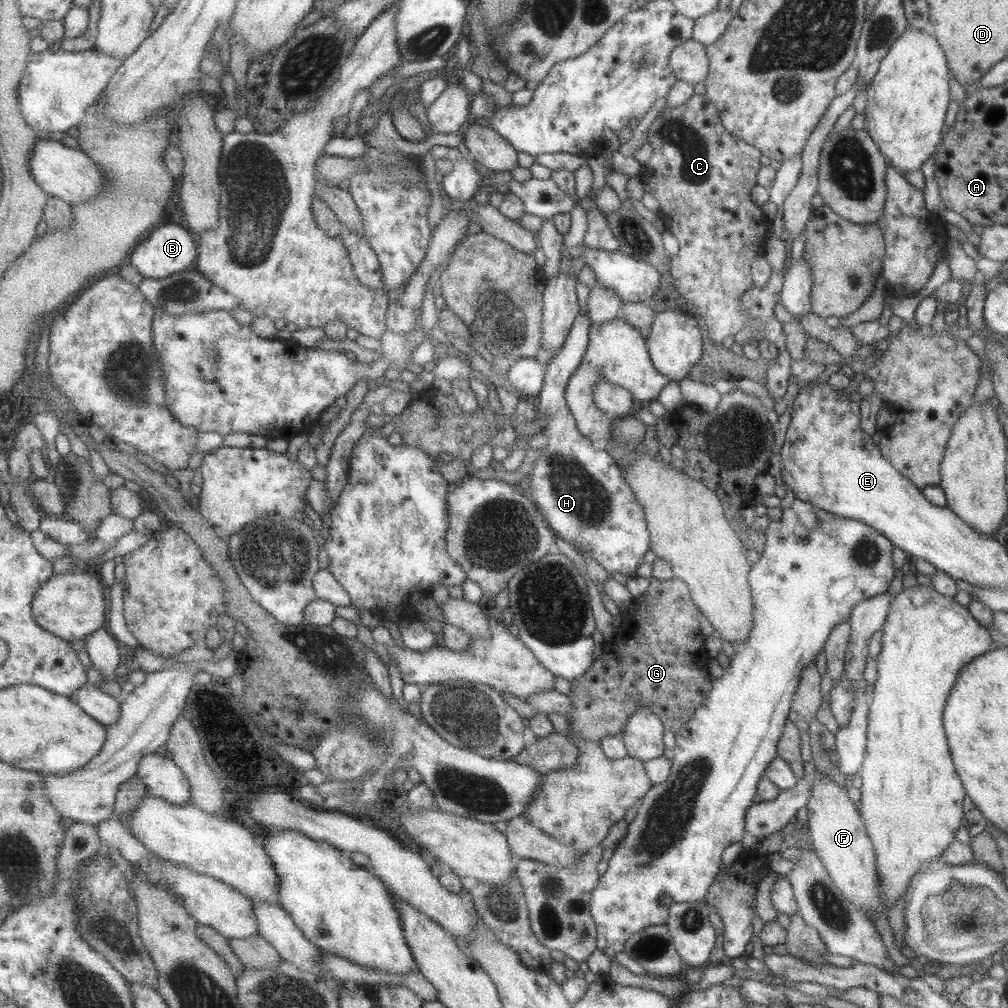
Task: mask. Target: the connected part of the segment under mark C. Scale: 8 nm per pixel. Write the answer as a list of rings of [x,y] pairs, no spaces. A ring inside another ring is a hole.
[[[694,93],[694,96],[690,97],[686,103],[664,109],[649,126],[646,141],[651,144],[653,151],[650,159],[641,165],[640,177],[642,183],[644,183],[644,191],[649,192],[660,203],[660,217],[662,221],[664,221],[665,229],[669,230],[672,235],[678,239],[678,243],[680,244],[678,254],[670,259],[674,286],[682,295],[683,300],[686,300],[686,302],[688,302],[687,304],[692,309],[695,309],[699,318],[702,318],[705,328],[710,332],[710,338],[712,338],[714,342],[722,343],[724,338],[735,335],[748,325],[747,315],[741,310],[742,302],[740,302],[740,297],[744,295],[746,290],[755,285],[751,275],[751,262],[754,261],[755,257],[764,253],[767,238],[772,231],[772,221],[765,215],[758,204],[752,202],[751,196],[752,189],[757,185],[757,175],[762,168],[760,156],[763,154],[758,148],[746,143],[744,140],[734,137],[734,135],[728,131],[727,127],[724,127],[722,124],[717,106],[708,99],[706,95],[696,93]]]

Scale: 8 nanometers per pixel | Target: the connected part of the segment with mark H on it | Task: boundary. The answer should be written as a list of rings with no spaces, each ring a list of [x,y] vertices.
[[[589,314],[577,321],[566,346],[548,365],[546,386],[535,399],[541,415],[550,420],[544,432],[549,442],[539,450],[529,493],[538,502],[558,537],[572,543],[582,555],[590,552],[590,556],[609,574],[620,572],[631,578],[636,576],[638,566],[650,550],[650,532],[644,508],[614,458],[608,452],[596,449],[590,437],[581,431],[567,396],[570,381],[590,348],[590,324]]]

